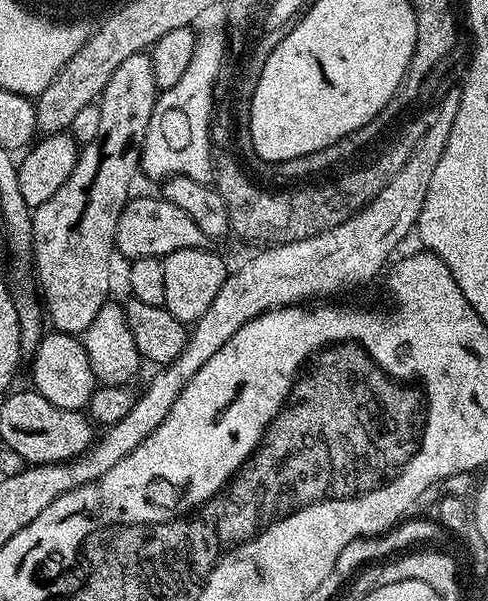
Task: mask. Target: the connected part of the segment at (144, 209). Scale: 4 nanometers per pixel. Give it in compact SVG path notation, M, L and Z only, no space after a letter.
M156 197L156 199L136 198L129 198L128 204L124 206L124 212L120 214L118 229L116 230L115 250L119 254L121 251L126 257L125 260L131 261L141 257L163 257L178 249L198 249L209 242L208 235L202 233L202 229L198 229L198 225L194 225L194 220L188 214L182 213L182 209L178 209L178 205L166 201L163 197Z

